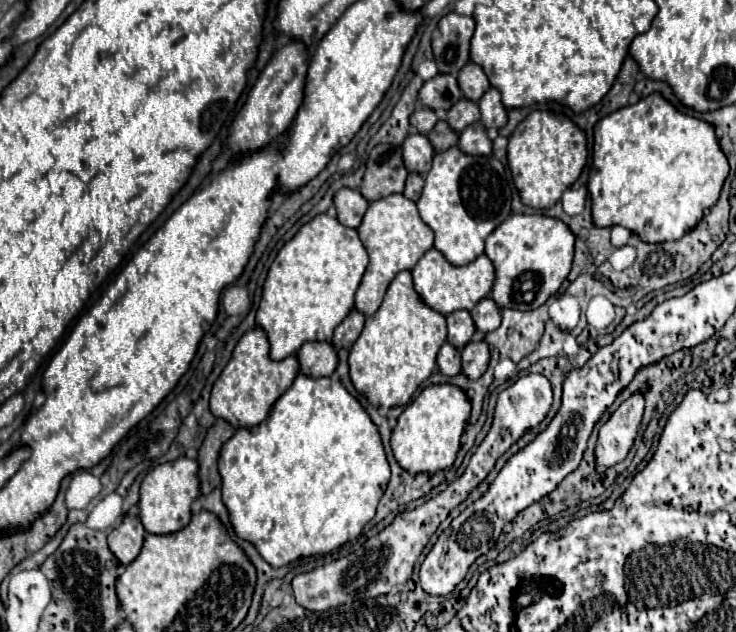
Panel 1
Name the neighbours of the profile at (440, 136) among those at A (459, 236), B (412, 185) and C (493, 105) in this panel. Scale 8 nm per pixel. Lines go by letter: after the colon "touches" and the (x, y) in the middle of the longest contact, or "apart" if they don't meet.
A: touches (447, 150)
B: apart
C: apart

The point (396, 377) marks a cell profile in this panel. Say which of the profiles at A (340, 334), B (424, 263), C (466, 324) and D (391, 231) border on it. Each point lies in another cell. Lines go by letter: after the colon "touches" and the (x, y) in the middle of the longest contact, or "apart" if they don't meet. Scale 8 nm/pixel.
A: touches (360, 333)
B: touches (421, 299)
C: touches (446, 328)
D: touches (386, 291)

